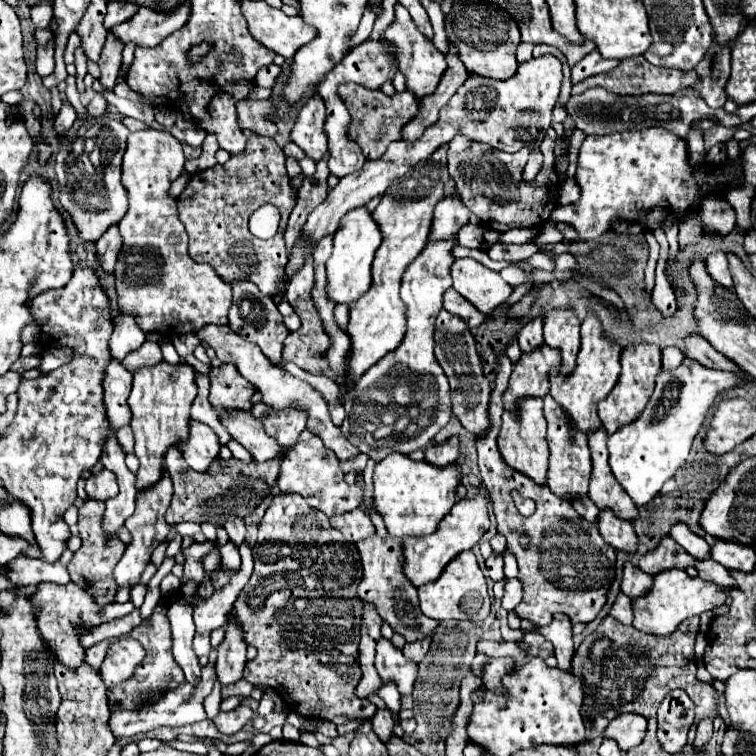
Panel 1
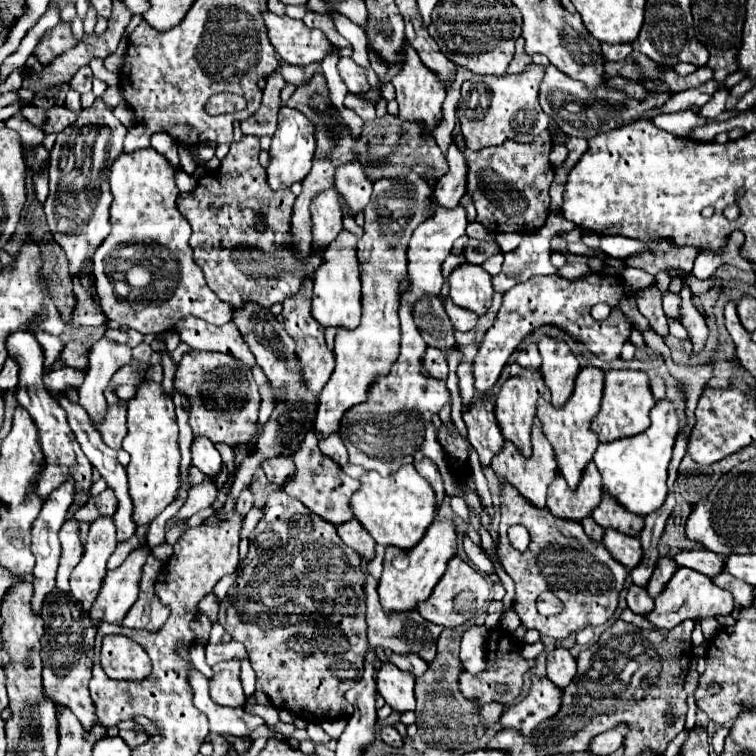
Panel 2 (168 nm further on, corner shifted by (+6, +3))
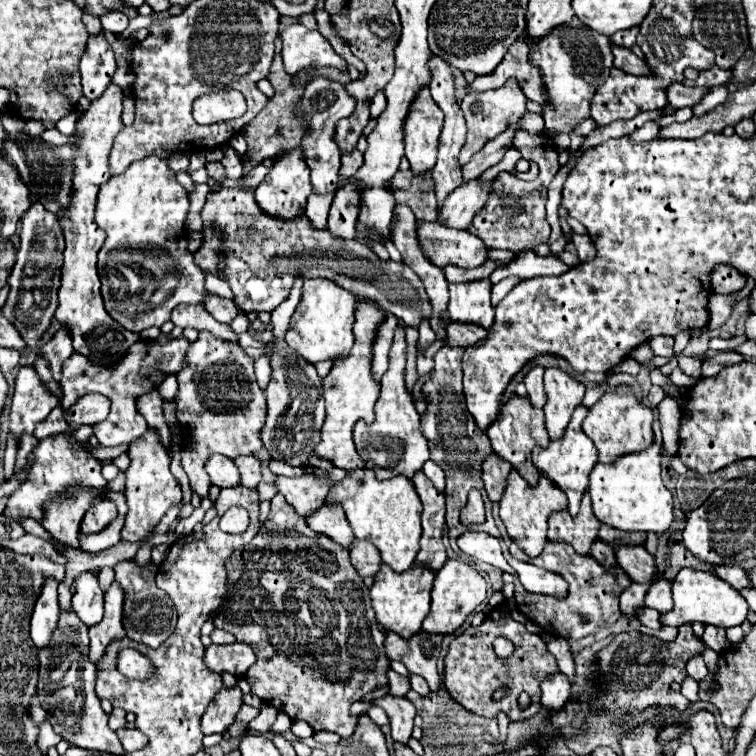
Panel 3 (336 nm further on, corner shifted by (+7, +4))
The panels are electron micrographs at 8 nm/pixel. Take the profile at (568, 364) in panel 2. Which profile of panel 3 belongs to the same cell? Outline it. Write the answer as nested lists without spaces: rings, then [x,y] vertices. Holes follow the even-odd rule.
[[[558,368],[546,370],[544,386],[548,392],[548,404],[544,406],[546,430],[550,434],[550,440],[560,440],[572,412],[576,406],[580,406],[586,388]]]

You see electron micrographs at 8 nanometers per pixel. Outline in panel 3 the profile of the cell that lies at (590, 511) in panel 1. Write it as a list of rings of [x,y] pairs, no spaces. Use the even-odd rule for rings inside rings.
[[[596,540],[594,542],[594,546],[592,546],[592,558],[594,560],[598,560],[604,568],[606,566],[618,566],[616,564],[616,556],[614,556],[614,548],[610,548],[610,544],[606,544],[606,542],[602,542],[602,540]]]

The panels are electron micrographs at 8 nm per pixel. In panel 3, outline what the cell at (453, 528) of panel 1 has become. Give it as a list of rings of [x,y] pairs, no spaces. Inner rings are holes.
[[[382,566],[382,570],[374,576],[374,586],[370,588],[372,608],[384,632],[394,632],[406,640],[422,630],[422,620],[428,616],[430,608],[430,590],[432,590],[434,572],[428,568],[410,568],[402,574],[396,574],[390,566]]]

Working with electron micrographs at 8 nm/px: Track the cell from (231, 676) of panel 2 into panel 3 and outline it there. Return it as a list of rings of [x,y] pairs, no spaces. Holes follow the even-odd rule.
[[[222,688],[218,696],[210,702],[202,716],[202,732],[204,734],[224,734],[236,718],[236,712],[242,706],[240,688]]]

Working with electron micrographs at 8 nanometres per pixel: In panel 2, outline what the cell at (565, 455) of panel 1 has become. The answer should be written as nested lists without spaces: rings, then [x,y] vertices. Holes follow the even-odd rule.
[[[595,463],[587,465],[583,471],[583,481],[579,481],[579,489],[571,489],[559,473],[555,475],[555,481],[551,483],[551,489],[547,489],[547,507],[553,515],[581,521],[583,517],[591,515],[591,511],[601,501],[601,477],[595,469]]]

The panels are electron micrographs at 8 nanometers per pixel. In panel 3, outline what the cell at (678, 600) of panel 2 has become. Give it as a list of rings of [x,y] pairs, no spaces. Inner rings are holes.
[[[682,568],[672,582],[672,594],[674,594],[674,610],[660,618],[664,626],[682,626],[682,624],[700,622],[700,624],[730,628],[730,626],[740,626],[748,614],[746,600],[730,584],[714,576],[712,572]]]

